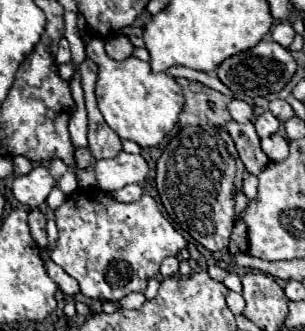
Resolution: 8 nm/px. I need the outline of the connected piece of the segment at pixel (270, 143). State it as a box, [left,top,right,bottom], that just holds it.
[262,133,288,161]

